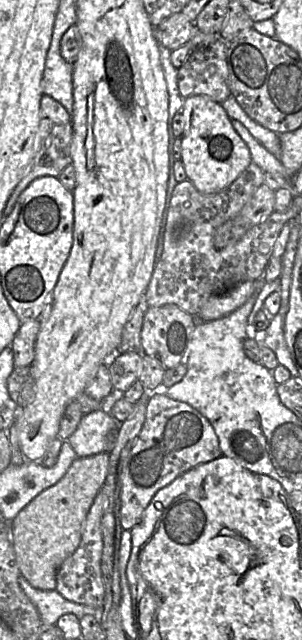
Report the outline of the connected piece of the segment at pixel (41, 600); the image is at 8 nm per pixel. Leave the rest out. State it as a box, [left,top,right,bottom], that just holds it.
[18,574,96,624]

